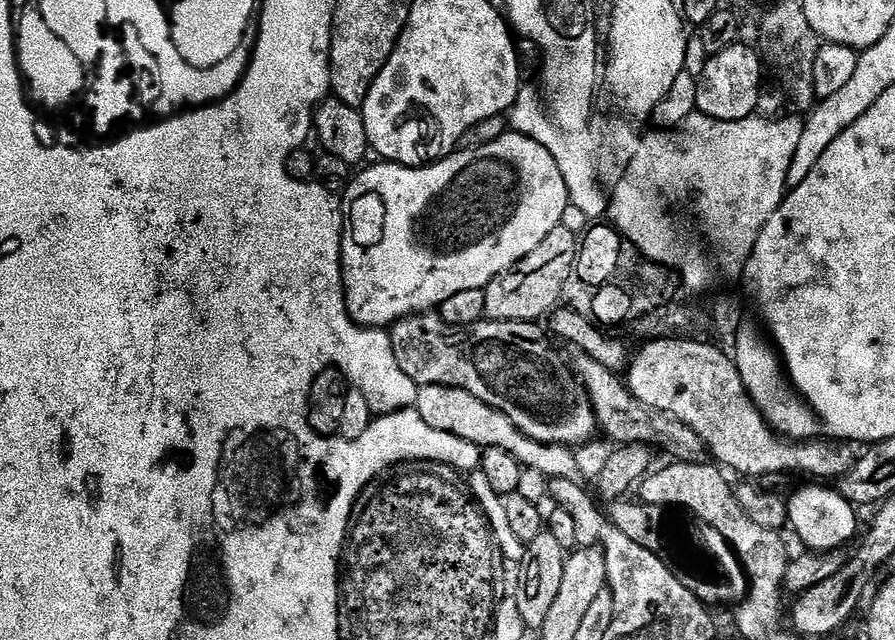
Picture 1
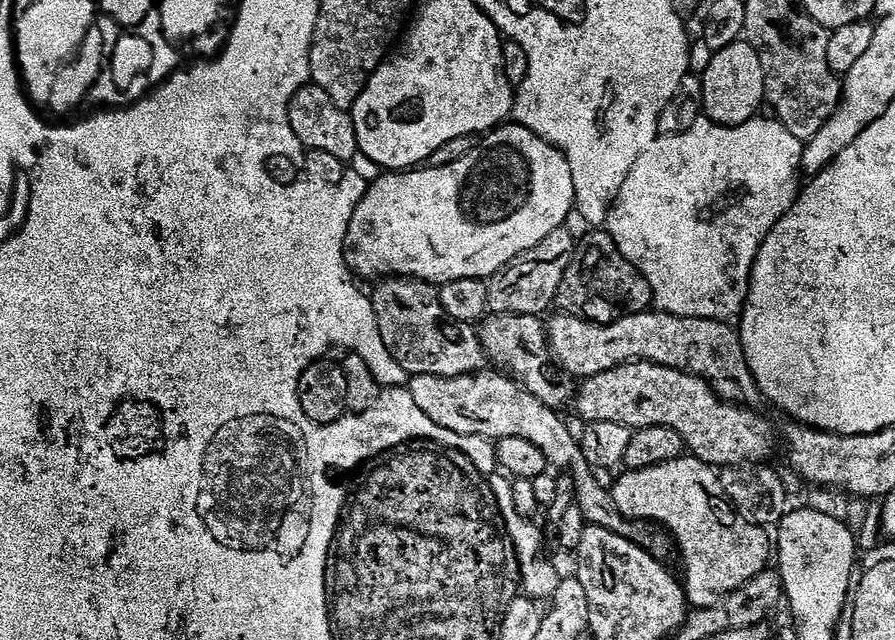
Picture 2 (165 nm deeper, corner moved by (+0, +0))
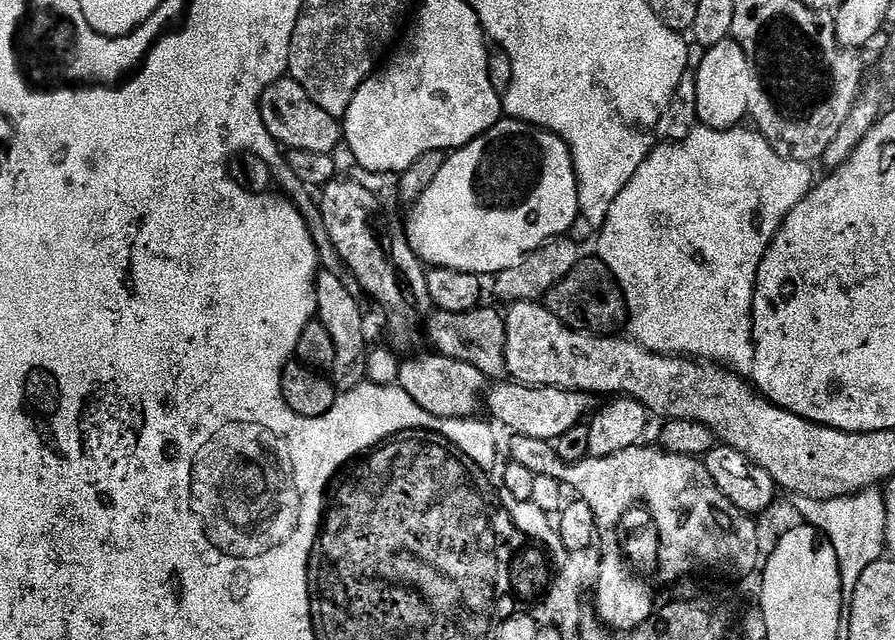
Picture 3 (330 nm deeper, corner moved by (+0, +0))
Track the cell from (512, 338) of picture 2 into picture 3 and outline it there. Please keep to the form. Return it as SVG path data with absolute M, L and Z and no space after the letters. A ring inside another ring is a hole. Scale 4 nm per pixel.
M481 306L469 312L433 311L427 317L426 338L434 344L439 355L470 362L485 378L500 378L505 375L506 362L506 326L504 316L494 309Z

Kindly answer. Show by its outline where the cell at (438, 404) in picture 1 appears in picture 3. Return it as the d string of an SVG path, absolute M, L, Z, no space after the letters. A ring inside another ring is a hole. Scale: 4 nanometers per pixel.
M439 354L431 355L405 359L400 366L398 387L406 390L406 394L410 394L410 398L422 406L422 410L438 418L466 420L475 417L486 396L486 378L474 366L470 366L470 362Z

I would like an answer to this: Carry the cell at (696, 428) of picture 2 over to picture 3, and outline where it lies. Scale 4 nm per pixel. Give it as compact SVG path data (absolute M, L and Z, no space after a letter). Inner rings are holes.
M504 382L493 383L496 385L493 388L491 385L487 389L486 408L492 411L491 419L497 425L505 424L510 430L509 433L555 442L562 434L566 434L589 415L588 407L593 400L589 393L571 388L541 388L519 382L500 383Z

